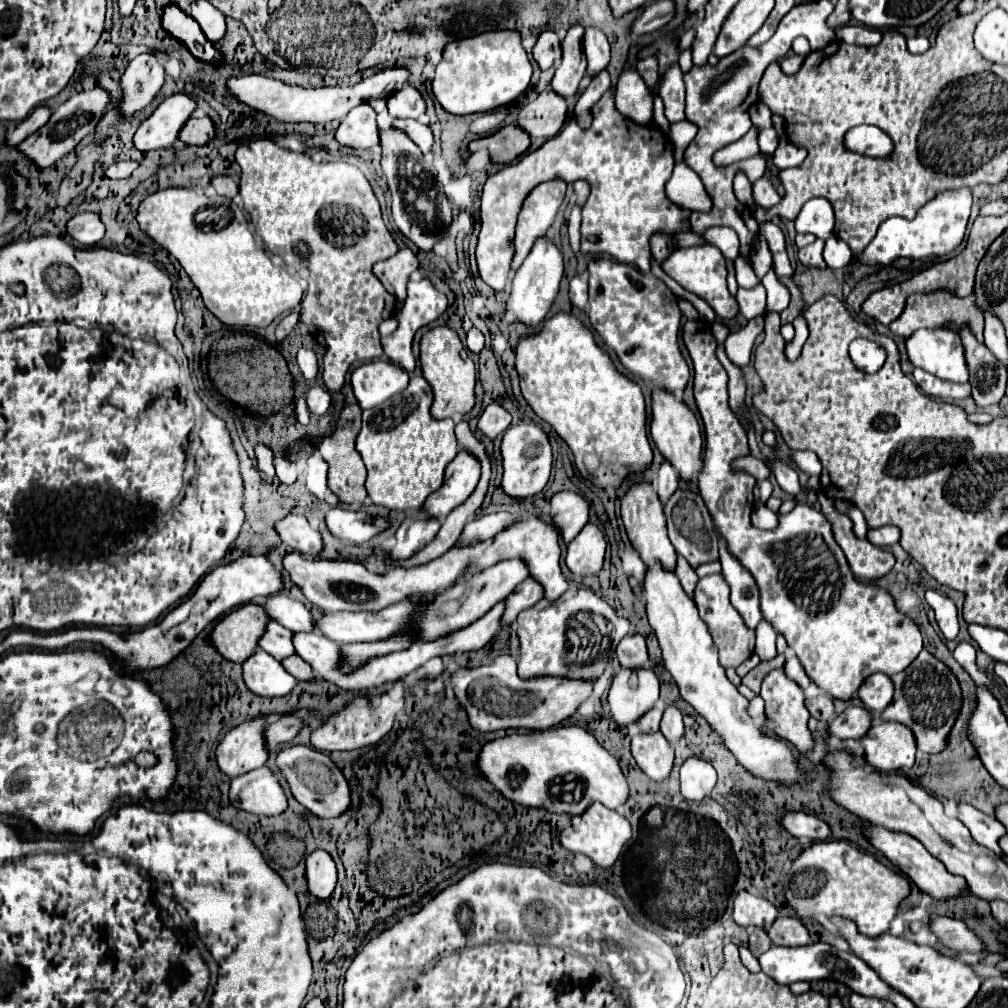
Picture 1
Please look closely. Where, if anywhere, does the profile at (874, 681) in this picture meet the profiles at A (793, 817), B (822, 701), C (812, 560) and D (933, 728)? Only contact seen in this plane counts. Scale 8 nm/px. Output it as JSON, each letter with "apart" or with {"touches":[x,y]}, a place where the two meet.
{"A":"apart","B":"apart","C":{"touches":[870,675]},"D":{"touches":[892,694]}}

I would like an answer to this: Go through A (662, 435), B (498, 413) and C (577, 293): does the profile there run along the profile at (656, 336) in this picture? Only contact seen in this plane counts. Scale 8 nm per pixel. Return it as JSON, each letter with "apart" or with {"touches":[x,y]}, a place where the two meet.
{"A":{"touches":[667,391]},"B":"apart","C":{"touches":[587,294]}}

